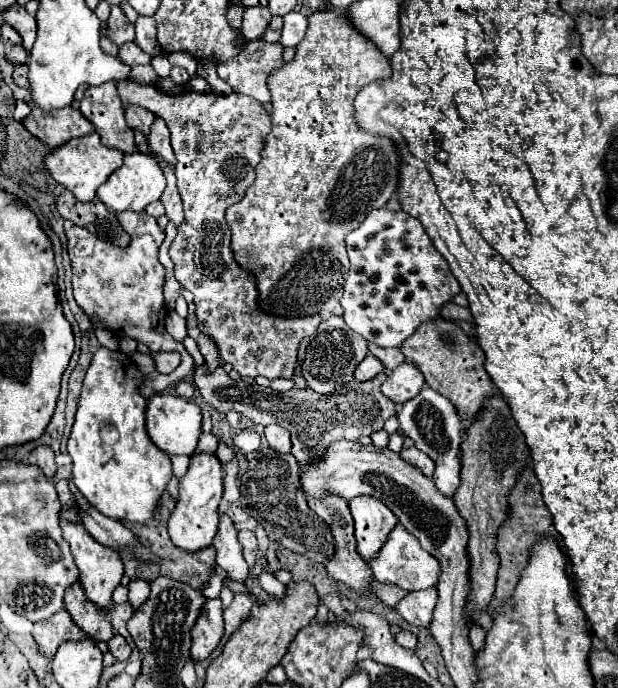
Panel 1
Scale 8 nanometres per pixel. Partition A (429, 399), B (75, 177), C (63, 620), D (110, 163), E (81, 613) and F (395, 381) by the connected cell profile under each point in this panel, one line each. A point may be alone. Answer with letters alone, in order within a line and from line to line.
A
B D
C
E
F

